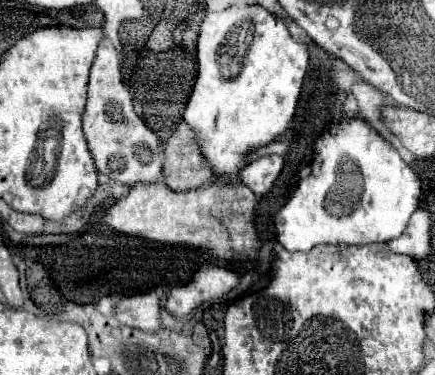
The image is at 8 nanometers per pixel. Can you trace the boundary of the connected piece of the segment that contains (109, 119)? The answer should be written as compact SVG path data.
M109 39L99 43L95 65L89 77L89 95L83 115L83 131L97 163L99 173L111 177L113 181L135 185L147 181L163 179L163 151L165 141L159 139L135 113L133 95L121 81L117 51Z

